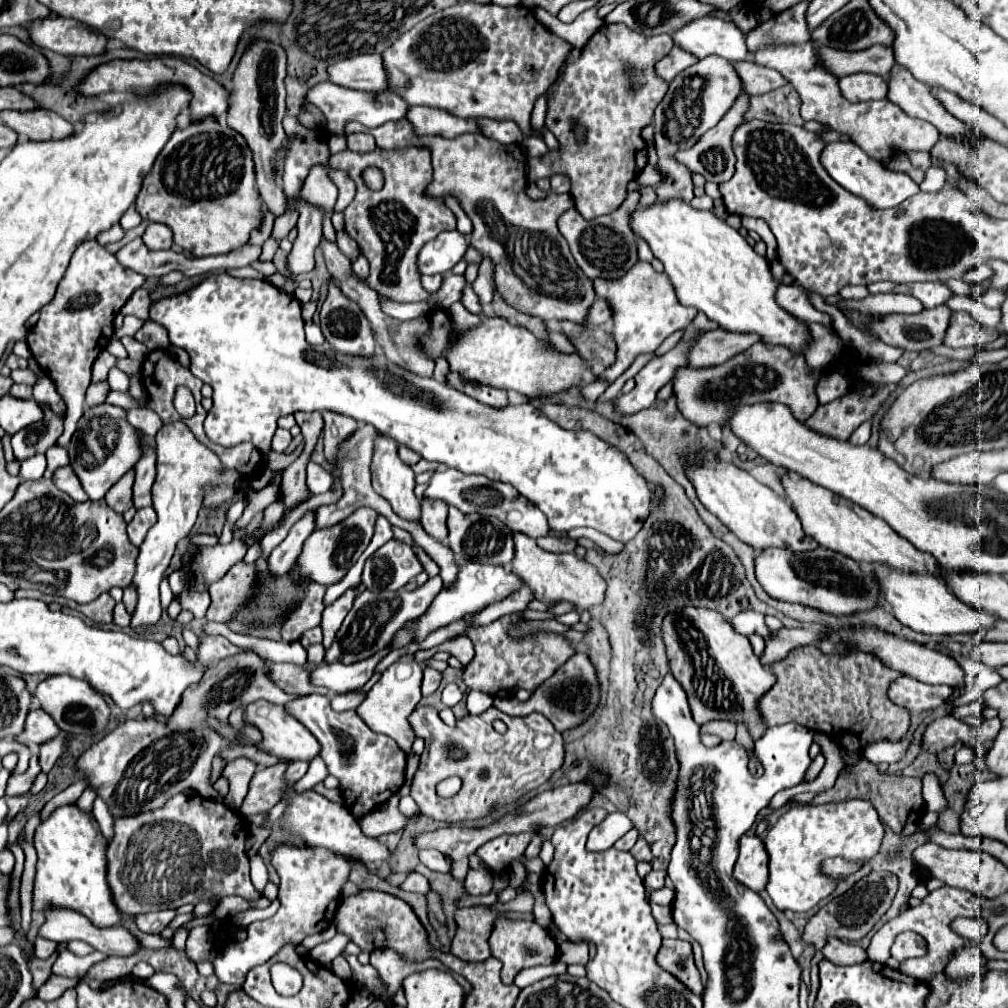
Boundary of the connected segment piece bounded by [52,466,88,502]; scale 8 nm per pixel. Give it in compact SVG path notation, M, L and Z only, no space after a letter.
M62 466L62 468L58 468L58 470L54 472L52 480L54 480L54 486L56 486L58 490L66 492L66 494L68 494L70 498L74 498L76 502L86 502L86 500L88 500L86 492L84 492L82 486L80 486L78 476L74 474L74 470L72 470L70 466Z

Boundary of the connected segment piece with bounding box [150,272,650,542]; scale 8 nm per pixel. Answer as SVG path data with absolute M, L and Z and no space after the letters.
M226 272L212 274L182 294L152 302L150 320L168 330L170 344L190 354L190 372L214 388L214 406L204 420L204 432L214 444L230 448L250 442L262 454L268 454L280 416L294 414L296 410L334 410L372 424L384 436L418 452L424 460L436 460L466 474L482 474L490 480L512 484L530 502L540 506L556 532L588 526L618 542L628 542L650 512L650 486L646 480L630 466L622 452L592 432L564 430L530 402L522 406L510 404L500 410L484 406L448 384L402 370L386 356L356 358L338 352L336 358L336 352L328 352L324 346L310 346L304 338L300 302L270 282L256 278L242 280Z

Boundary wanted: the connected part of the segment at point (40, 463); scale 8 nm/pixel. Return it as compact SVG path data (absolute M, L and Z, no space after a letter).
M36 454L22 462L20 478L22 480L38 480L38 478L42 478L44 470L46 470L46 458L44 458L44 454Z

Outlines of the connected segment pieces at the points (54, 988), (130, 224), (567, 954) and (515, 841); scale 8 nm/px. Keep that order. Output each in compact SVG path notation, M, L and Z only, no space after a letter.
M50 976L38 990L38 998L48 1002L48 1000L56 1000L66 988L70 986L76 986L78 980L72 980L72 978L64 978L64 976Z
M130 206L130 208L126 210L126 214L120 218L120 226L122 226L124 230L136 228L140 222L142 222L142 218L140 218L140 216L138 216L138 212L134 210L134 206Z
M562 942L558 960L566 962L566 964L586 964L588 962L588 944Z
M502 834L476 850L476 854L496 872L508 870L510 862L522 858L524 848L530 844L532 834Z

